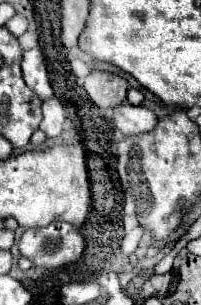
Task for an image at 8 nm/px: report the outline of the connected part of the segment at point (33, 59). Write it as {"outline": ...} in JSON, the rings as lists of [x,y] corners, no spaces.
{"outline":[[[38,47],[36,49],[28,49],[28,51],[22,53],[22,73],[24,73],[26,85],[34,93],[38,93],[40,99],[48,99],[50,97],[48,69],[45,57]]]}

